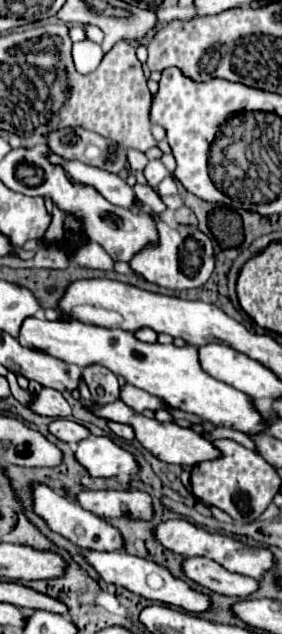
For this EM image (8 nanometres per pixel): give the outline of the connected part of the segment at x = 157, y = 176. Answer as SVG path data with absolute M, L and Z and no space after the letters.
M150 161L148 165L146 165L146 169L144 169L144 177L146 177L146 181L148 181L148 185L152 185L152 187L156 187L164 177L168 175L168 171L166 171L166 167L162 165L162 161Z

